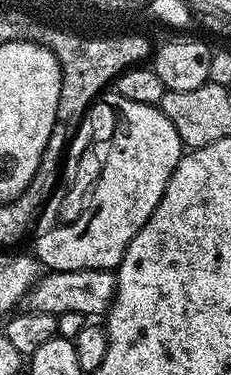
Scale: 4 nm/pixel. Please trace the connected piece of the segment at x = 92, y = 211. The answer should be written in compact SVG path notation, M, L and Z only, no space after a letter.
M117 98L116 128L112 144L104 155L100 176L92 187L82 210L71 221L61 222L36 239L35 258L48 271L106 269L120 266L122 257L134 237L154 213L162 193L174 173L182 154L178 132L156 105Z

